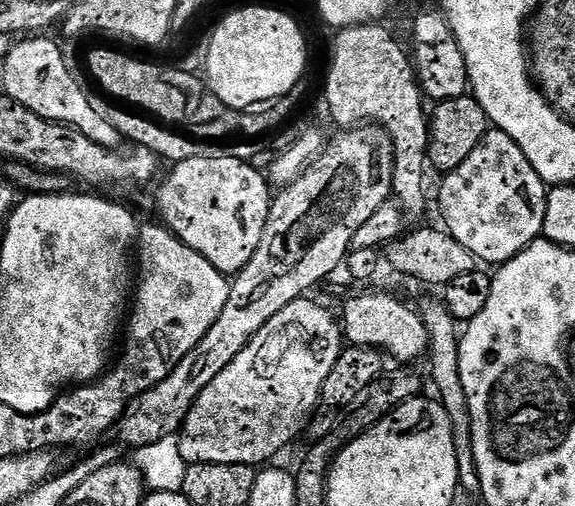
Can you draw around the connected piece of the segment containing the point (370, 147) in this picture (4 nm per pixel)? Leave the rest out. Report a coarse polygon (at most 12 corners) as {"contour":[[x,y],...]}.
{"contour":[[343,129],[272,200],[201,343],[123,412],[176,436],[251,337],[352,252],[392,200],[391,136]]}

